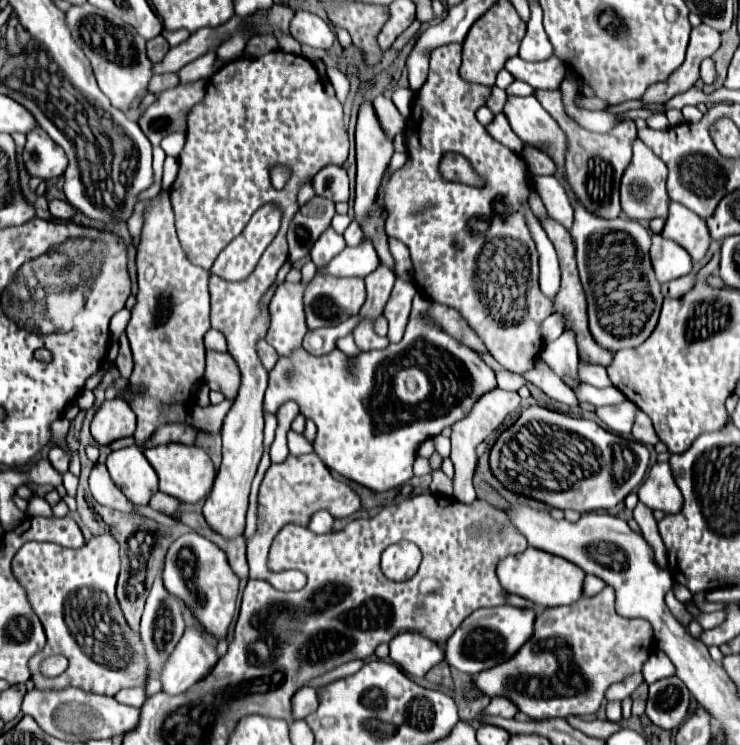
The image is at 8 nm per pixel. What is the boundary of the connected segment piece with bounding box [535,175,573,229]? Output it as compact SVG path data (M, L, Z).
M535 177L535 189L541 195L547 213L565 225L567 229L573 223L573 207L569 203L569 197L563 189L563 185L557 181L557 177Z

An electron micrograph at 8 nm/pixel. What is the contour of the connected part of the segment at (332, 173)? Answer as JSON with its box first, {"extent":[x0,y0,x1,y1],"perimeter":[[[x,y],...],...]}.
{"extent":[313,165,349,201],"perimeter":[[[327,165],[313,177],[313,189],[317,195],[327,197],[331,201],[347,201],[349,199],[349,177],[347,171],[339,165]]]}

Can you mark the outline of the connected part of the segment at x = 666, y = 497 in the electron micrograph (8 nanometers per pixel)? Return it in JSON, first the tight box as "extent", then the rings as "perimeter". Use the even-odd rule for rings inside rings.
{"extent":[637,463,683,513],"perimeter":[[[655,463],[637,495],[649,509],[659,509],[665,513],[677,513],[683,503],[683,495],[675,483],[669,463]]]}

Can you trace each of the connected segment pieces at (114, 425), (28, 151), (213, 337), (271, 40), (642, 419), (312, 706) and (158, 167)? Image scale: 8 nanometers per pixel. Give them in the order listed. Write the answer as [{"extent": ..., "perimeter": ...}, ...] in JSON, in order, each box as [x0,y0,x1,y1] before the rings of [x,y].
[{"extent":[91,399,135,445],"perimeter":[[[123,399],[103,401],[91,421],[91,435],[97,443],[109,445],[115,439],[129,437],[135,431],[135,413]]]},{"extent":[23,127,67,181],"perimeter":[[[35,127],[35,131],[27,133],[23,161],[31,177],[41,177],[45,181],[63,175],[67,167],[65,151],[41,127]]]},{"extent":[205,329,227,351],"perimeter":[[[209,329],[205,335],[205,347],[213,351],[227,351],[227,339],[223,339],[221,331]]]},{"extent":[245,35,279,57],"perimeter":[[[259,35],[259,37],[251,37],[251,41],[247,41],[245,55],[247,57],[261,57],[261,55],[277,51],[277,49],[279,49],[279,41],[273,35]]]},{"extent":[633,411,659,445],"perimeter":[[[637,411],[635,423],[633,423],[633,437],[643,445],[657,445],[659,443],[659,437],[651,425],[651,419],[643,411]]]},{"extent":[293,687,319,719],"perimeter":[[[317,687],[299,689],[293,699],[293,719],[305,719],[309,713],[317,709],[317,705],[319,705]]]},{"extent":[153,147,165,181],"perimeter":[[[153,147],[153,171],[155,171],[155,181],[161,179],[163,173],[163,161],[165,161],[165,153],[161,147]]]}]

